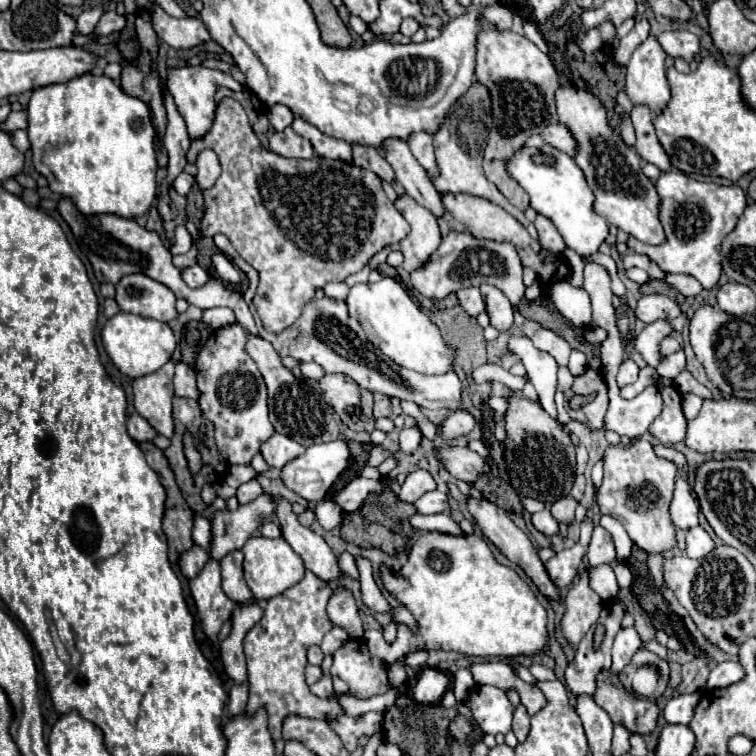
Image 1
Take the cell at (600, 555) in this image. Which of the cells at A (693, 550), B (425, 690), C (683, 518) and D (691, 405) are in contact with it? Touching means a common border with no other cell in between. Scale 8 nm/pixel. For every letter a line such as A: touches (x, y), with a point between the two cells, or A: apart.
A: apart
B: apart
C: apart
D: apart

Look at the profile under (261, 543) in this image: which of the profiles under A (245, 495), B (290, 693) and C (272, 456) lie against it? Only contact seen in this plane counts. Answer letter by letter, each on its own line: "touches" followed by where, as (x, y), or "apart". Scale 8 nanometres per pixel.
A: apart
B: touches (286, 588)
C: apart

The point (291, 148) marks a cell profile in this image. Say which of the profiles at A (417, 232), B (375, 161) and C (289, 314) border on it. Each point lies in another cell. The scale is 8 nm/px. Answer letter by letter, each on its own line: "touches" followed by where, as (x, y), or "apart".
A: apart
B: apart
C: touches (290, 157)

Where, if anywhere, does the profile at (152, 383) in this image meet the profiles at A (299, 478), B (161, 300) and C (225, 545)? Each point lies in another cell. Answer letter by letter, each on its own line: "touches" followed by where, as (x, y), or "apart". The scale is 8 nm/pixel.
A: apart
B: apart
C: apart

